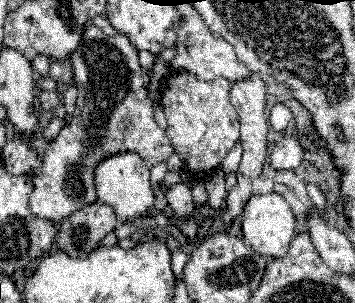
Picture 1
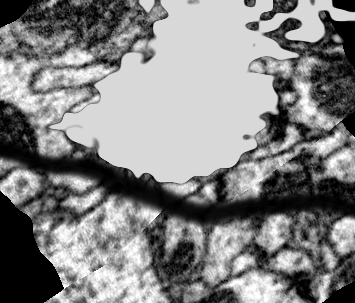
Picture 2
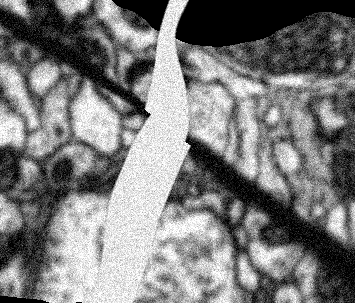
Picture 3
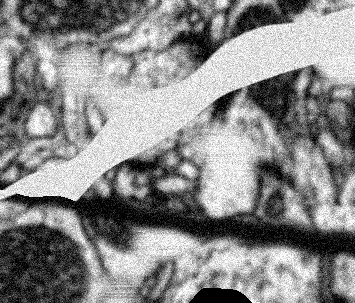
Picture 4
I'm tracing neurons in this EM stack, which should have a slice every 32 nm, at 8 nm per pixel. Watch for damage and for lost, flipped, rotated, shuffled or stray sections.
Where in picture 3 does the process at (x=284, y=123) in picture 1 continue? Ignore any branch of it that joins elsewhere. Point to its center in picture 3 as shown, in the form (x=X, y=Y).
(x=272, y=118)

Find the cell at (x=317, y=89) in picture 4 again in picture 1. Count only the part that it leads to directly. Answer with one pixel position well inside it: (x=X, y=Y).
(x=63, y=76)

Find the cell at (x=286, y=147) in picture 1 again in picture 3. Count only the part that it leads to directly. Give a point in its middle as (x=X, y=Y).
(x=284, y=153)

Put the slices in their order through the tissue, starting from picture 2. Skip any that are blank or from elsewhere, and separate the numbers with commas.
2, 3, 4, 1

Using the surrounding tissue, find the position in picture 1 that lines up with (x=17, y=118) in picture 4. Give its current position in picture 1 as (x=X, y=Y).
(x=314, y=148)

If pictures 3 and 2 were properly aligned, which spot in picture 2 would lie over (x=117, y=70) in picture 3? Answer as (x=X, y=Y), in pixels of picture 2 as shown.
(x=284, y=149)

